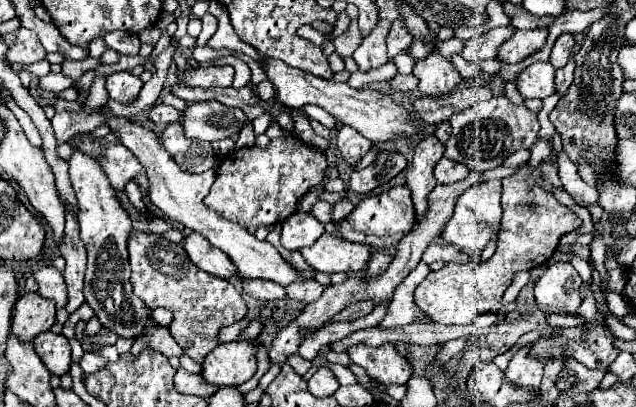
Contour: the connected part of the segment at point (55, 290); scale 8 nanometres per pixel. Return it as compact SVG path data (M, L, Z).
M46 266L40 268L38 272L34 272L34 278L38 282L38 294L52 300L56 304L56 308L64 308L66 304L66 282L60 270L56 270L54 266Z

